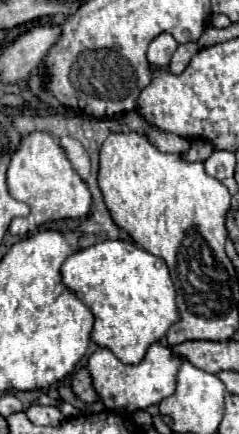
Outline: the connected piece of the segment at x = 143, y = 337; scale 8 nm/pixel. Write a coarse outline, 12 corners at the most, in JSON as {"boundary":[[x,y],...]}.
{"boundary":[[106,240],[62,280],[92,340],[138,364],[180,320],[162,258]]}

